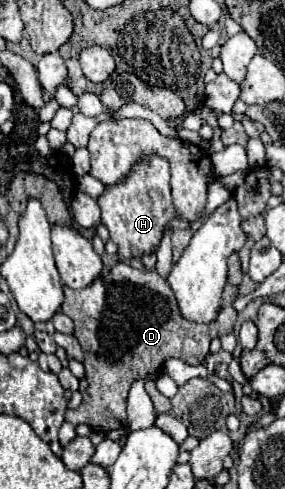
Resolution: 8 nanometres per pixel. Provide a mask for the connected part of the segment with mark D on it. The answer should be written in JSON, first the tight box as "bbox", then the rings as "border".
{"bbox":[62,214,266,430],"border":[[[258,214],[256,218],[242,216],[242,228],[246,232],[246,244],[240,252],[235,252],[228,258],[228,283],[222,294],[222,310],[212,324],[186,322],[180,316],[174,294],[162,276],[158,276],[156,272],[134,270],[132,266],[122,262],[118,262],[108,274],[104,274],[84,290],[64,288],[66,300],[62,304],[62,312],[74,320],[74,336],[84,350],[84,368],[88,380],[88,388],[82,392],[80,408],[68,412],[70,424],[86,424],[94,430],[126,428],[126,398],[130,386],[136,380],[156,374],[168,358],[178,358],[192,366],[202,364],[210,354],[210,340],[233,332],[237,312],[232,304],[238,297],[239,290],[235,285],[241,284],[242,272],[246,272],[248,268],[248,252],[252,244],[266,234],[264,214]]]}

